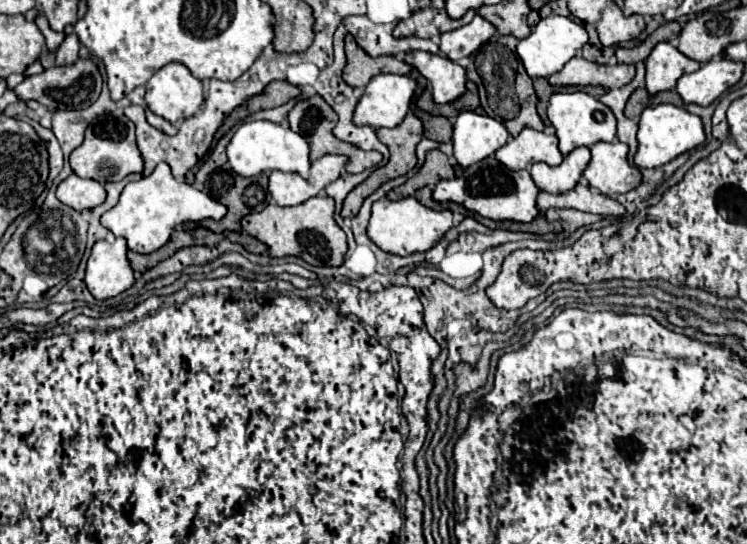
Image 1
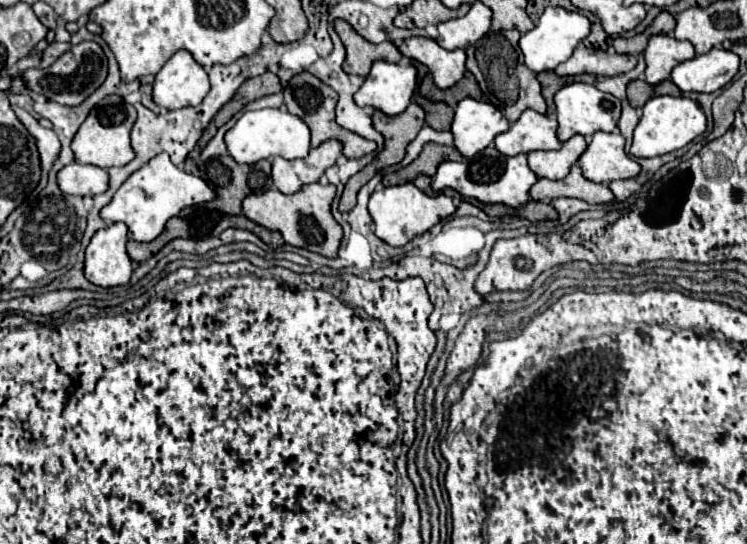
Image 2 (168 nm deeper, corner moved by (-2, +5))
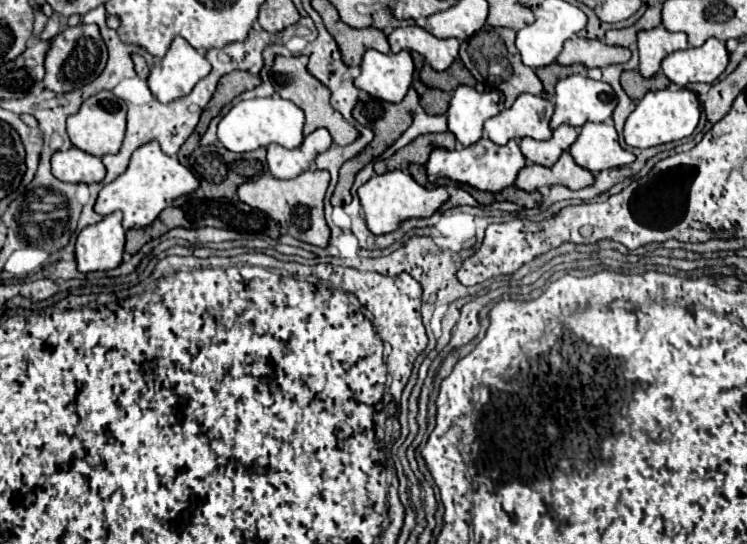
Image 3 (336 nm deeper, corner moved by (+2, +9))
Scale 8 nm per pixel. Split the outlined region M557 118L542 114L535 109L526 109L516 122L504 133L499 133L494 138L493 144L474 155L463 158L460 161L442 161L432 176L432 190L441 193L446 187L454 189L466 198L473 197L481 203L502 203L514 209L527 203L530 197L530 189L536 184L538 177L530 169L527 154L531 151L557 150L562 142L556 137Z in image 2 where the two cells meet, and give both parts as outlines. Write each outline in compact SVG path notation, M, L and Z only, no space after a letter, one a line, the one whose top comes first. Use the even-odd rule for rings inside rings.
M526 109L507 131L496 135L493 146L507 156L530 154L536 150L557 150L562 146L556 137L557 125L556 117Z
M493 144L474 155L463 158L460 161L442 161L432 178L432 190L441 193L446 187L454 189L466 198L473 197L481 203L502 203L514 209L527 203L530 197L530 189L536 184L538 177L530 169L527 154L507 156L495 149Z

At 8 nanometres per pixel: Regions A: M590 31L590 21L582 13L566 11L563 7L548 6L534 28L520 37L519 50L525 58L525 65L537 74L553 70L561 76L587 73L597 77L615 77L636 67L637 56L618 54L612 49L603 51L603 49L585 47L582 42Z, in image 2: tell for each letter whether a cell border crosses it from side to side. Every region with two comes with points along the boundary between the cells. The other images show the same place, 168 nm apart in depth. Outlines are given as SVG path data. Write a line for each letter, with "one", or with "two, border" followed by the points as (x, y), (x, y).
A: two, border (581, 43), (571, 52), (566, 60), (560, 62), (552, 69)

